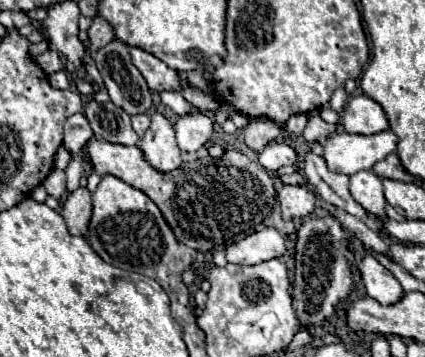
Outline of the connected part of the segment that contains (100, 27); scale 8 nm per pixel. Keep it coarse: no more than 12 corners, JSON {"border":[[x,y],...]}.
{"border":[[94,16],[88,36],[92,48],[114,40],[114,28],[102,16]]}

